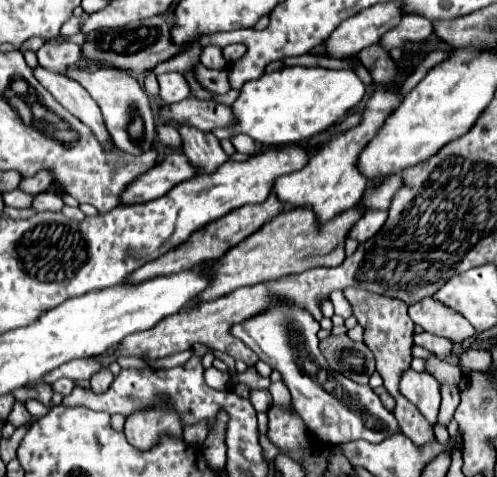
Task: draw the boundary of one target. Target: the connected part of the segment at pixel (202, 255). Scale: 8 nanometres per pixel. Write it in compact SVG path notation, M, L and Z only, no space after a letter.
M270 193L270 197L264 203L260 203L260 205L244 205L240 209L234 209L232 213L226 213L224 217L220 217L220 221L212 221L212 225L206 225L204 229L198 229L196 233L192 233L192 237L188 237L188 241L184 241L184 245L178 245L176 249L170 249L168 253L160 255L156 261L144 263L124 283L136 285L136 281L148 281L148 277L162 277L164 273L180 273L180 269L190 269L194 265L200 265L202 261L218 259L230 247L234 247L236 243L240 243L244 237L248 237L254 231L258 231L266 221L270 221L272 217L276 217L280 211L282 211L282 203L276 199L274 193Z

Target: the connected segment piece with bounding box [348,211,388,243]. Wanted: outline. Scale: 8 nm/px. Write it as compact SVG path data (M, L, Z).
M368 211L368 213L350 229L348 239L356 239L358 243L368 241L370 237L374 237L374 235L382 229L386 217L388 217L386 211Z

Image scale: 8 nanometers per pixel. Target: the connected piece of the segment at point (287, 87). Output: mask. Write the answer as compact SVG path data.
M284 67L274 73L266 73L264 77L256 81L246 81L244 87L240 89L238 99L232 103L232 113L234 113L234 123L228 127L212 129L212 133L218 139L230 139L234 135L246 133L256 141L272 139L268 141L266 147L270 145L286 145L286 143L300 143L320 131L324 131L328 125L336 123L348 109L352 109L356 103L362 101L364 97L364 83L356 75L354 69L326 69L326 67Z

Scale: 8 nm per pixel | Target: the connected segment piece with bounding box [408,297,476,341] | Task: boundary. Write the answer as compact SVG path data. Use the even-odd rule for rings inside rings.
M424 297L416 305L408 307L408 313L416 325L432 335L440 335L454 341L464 341L472 337L474 327L456 313L456 309L448 309L448 305L440 305L434 297Z

